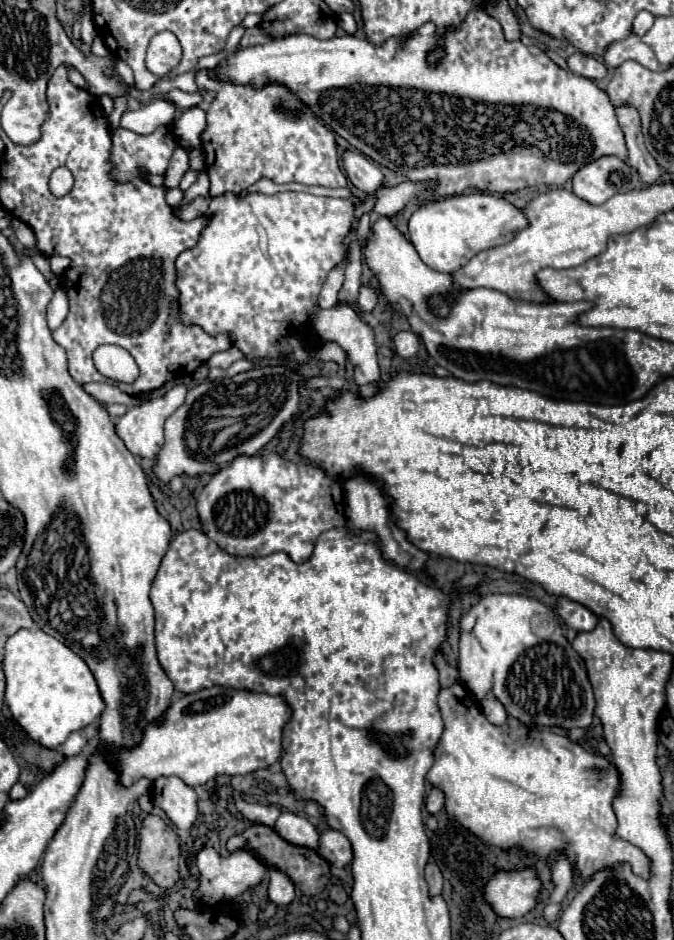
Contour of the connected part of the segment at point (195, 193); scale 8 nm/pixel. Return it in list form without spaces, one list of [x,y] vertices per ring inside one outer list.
[[[201,173],[199,179],[197,179],[197,183],[193,183],[193,187],[189,187],[189,189],[185,191],[183,201],[181,201],[179,205],[175,205],[173,211],[179,211],[183,205],[191,203],[195,197],[201,197],[201,195],[207,195],[207,193],[209,193],[209,177],[207,177],[205,173]]]

